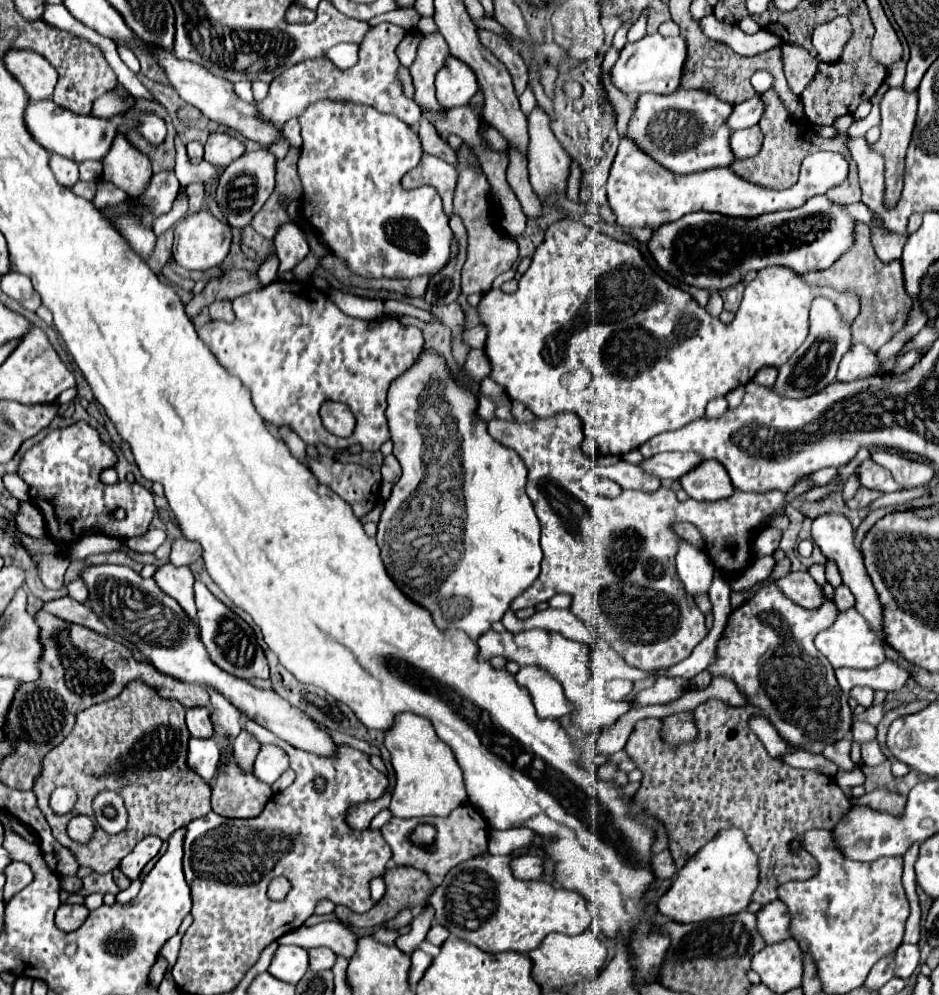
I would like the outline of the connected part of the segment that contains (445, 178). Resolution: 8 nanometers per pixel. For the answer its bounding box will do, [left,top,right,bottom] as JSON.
[402,155,458,217]

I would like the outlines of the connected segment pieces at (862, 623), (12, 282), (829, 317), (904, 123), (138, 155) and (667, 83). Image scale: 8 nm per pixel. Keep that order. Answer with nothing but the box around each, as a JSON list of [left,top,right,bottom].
[[816,609,886,669],[2,273,40,311],[772,297,852,399],[872,87,918,207],[104,133,152,195],[610,33,688,95]]

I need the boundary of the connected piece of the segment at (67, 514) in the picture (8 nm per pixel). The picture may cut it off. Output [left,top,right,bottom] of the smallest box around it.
[18,421,156,543]

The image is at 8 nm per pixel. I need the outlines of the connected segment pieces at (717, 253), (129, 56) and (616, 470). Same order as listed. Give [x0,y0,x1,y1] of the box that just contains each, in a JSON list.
[[648,195,856,291],[118,43,140,73],[598,461,660,491]]

